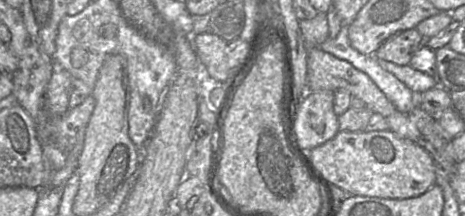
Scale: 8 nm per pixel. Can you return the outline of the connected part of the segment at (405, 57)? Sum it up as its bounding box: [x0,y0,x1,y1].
[376,28,425,65]

